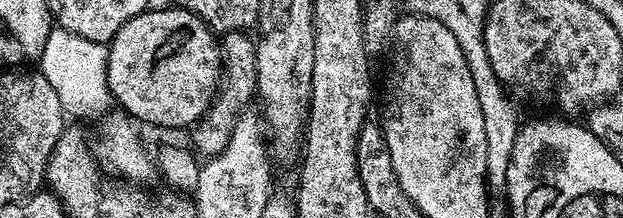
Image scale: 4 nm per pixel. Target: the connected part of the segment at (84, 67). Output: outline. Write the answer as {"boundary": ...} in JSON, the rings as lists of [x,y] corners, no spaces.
{"boundary":[[[55,26],[47,35],[45,50],[37,64],[43,77],[57,90],[61,106],[68,117],[99,116],[113,108],[111,88],[107,84],[107,44],[89,42],[69,30]]]}

